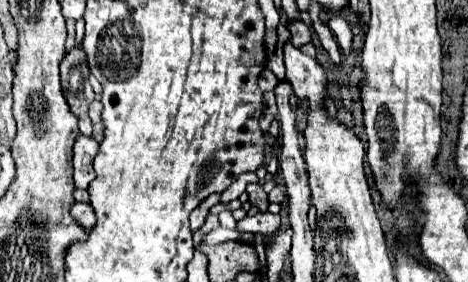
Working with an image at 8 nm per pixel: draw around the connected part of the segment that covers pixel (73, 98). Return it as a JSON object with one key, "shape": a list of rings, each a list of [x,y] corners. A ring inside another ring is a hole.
{"shape":[[[82,45],[66,53],[64,61],[60,63],[60,77],[62,77],[64,97],[70,109],[74,111],[74,115],[78,115],[80,119],[80,133],[92,135],[92,121],[88,117],[88,105],[94,99],[94,91],[88,81],[90,67],[88,67],[86,53],[82,51]]]}

